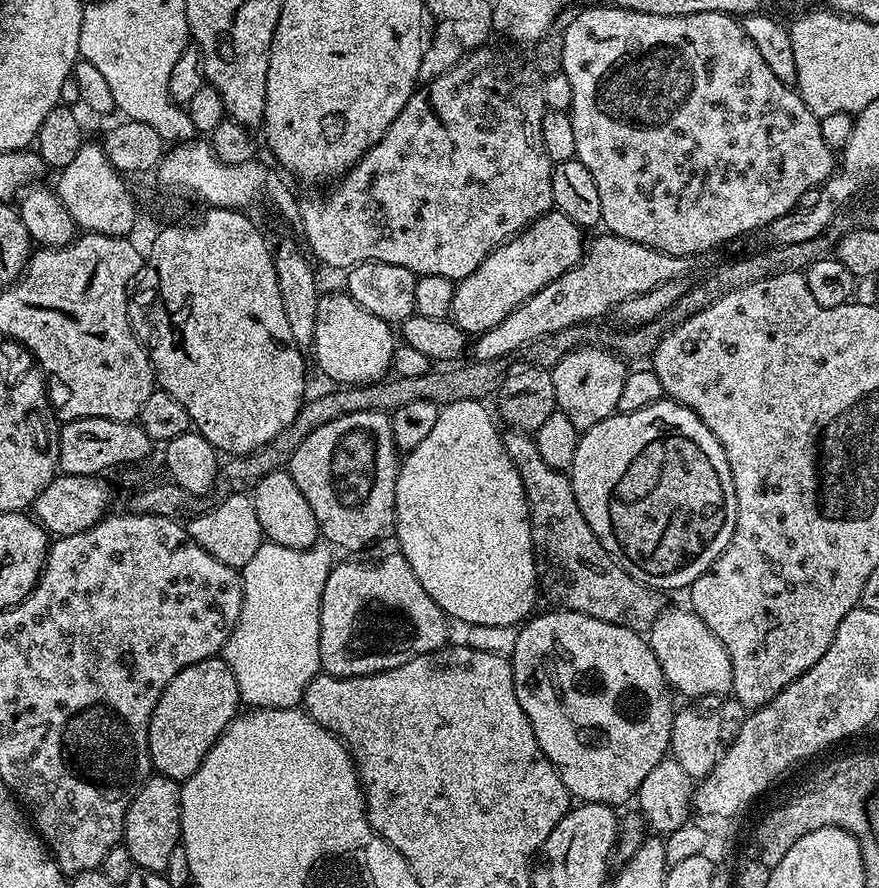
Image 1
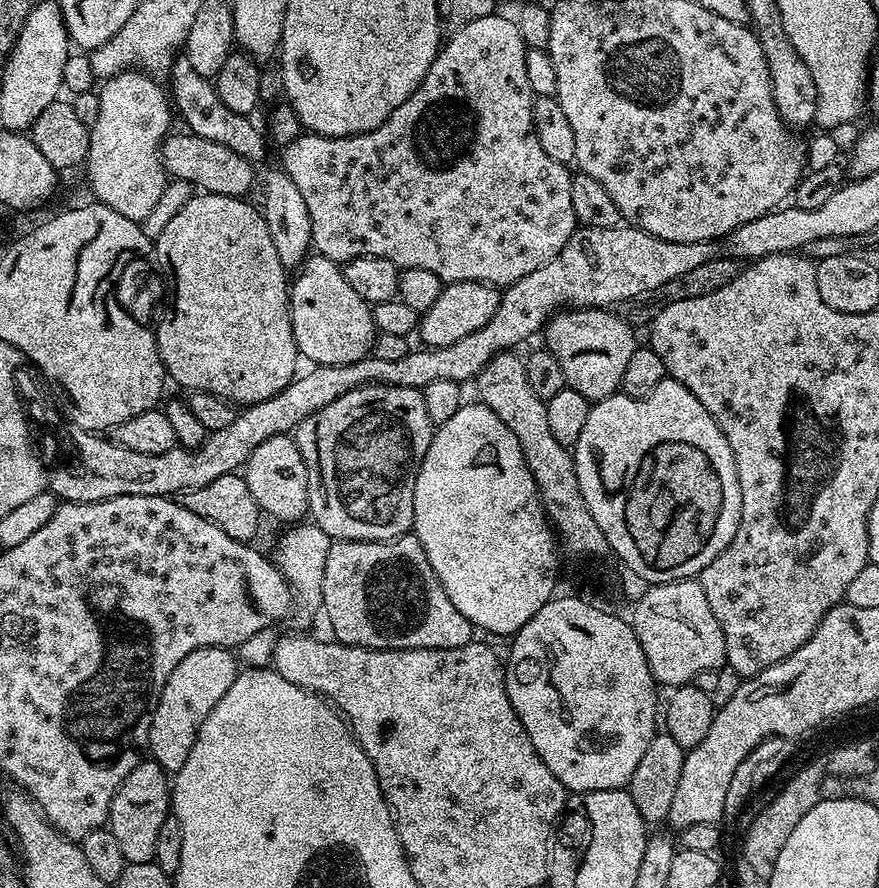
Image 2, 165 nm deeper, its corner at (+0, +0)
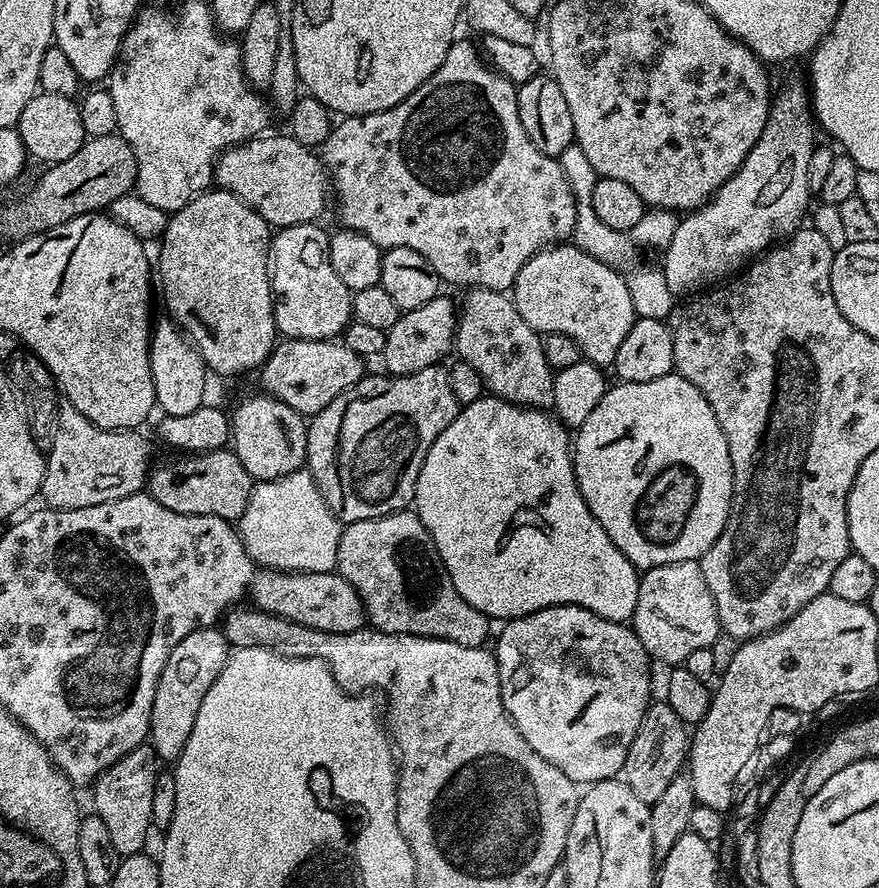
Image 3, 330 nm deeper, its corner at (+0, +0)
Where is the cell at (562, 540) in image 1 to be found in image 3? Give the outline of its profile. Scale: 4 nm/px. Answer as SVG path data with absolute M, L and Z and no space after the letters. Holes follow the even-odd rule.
M474 288L465 291L464 305L458 308L454 352L482 378L485 389L499 400L522 408L551 409L554 402L553 368L546 362L541 333L526 326L511 295Z

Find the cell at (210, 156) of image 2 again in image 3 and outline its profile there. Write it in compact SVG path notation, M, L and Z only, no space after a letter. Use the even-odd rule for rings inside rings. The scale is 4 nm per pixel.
M291 134L268 135L258 135L221 152L214 169L215 187L246 202L276 230L319 221L324 207L330 204L330 177L323 159Z

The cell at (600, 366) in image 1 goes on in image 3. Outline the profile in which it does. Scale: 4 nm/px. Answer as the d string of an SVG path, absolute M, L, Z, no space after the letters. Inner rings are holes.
M571 242L553 244L534 254L530 262L518 270L518 278L511 286L510 295L518 314L526 318L526 326L541 334L566 334L580 347L583 359L601 366L615 365L618 346L622 346L626 334L630 334L632 323L638 319L623 275Z

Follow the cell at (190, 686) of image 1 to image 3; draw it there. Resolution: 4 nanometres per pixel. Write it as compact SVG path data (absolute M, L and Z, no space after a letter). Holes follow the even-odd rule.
M216 626L199 628L186 634L186 638L170 650L170 658L166 658L166 666L154 690L154 706L148 727L148 740L161 761L175 762L182 754L182 746L186 746L186 738L190 738L190 730L194 730L198 706L202 706L206 690L214 686L214 678L222 674L222 666L226 666L229 655L228 640Z

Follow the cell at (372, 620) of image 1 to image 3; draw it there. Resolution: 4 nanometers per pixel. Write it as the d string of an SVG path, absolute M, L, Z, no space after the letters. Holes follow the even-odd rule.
M415 511L344 524L335 571L354 586L364 603L367 623L380 632L429 636L458 642L458 646L485 647L489 617L470 606L470 602L454 590L454 582L450 582L450 574Z

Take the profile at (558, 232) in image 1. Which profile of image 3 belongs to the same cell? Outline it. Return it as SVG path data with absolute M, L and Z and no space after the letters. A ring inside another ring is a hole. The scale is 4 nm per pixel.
M447 295L435 296L426 306L418 306L409 312L401 311L398 322L390 326L390 330L384 334L386 346L382 363L383 371L389 376L409 376L418 370L439 365L440 360L447 352L451 353L456 338L456 322L458 319L458 308L451 304Z

